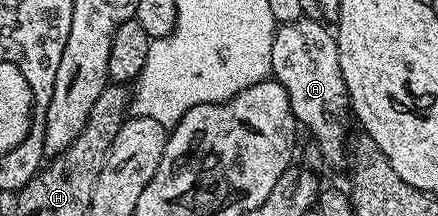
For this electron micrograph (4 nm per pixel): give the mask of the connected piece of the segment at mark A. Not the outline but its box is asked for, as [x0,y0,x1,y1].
[271,18,351,164]

